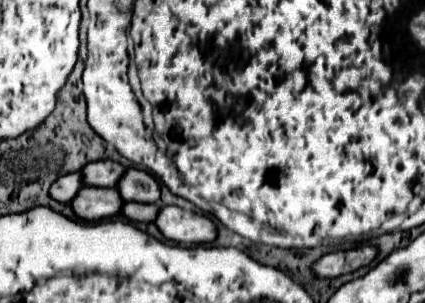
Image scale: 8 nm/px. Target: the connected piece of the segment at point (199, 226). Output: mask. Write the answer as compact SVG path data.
M160 206L154 224L164 238L184 246L208 244L216 238L216 226L206 216L182 210L178 206Z

